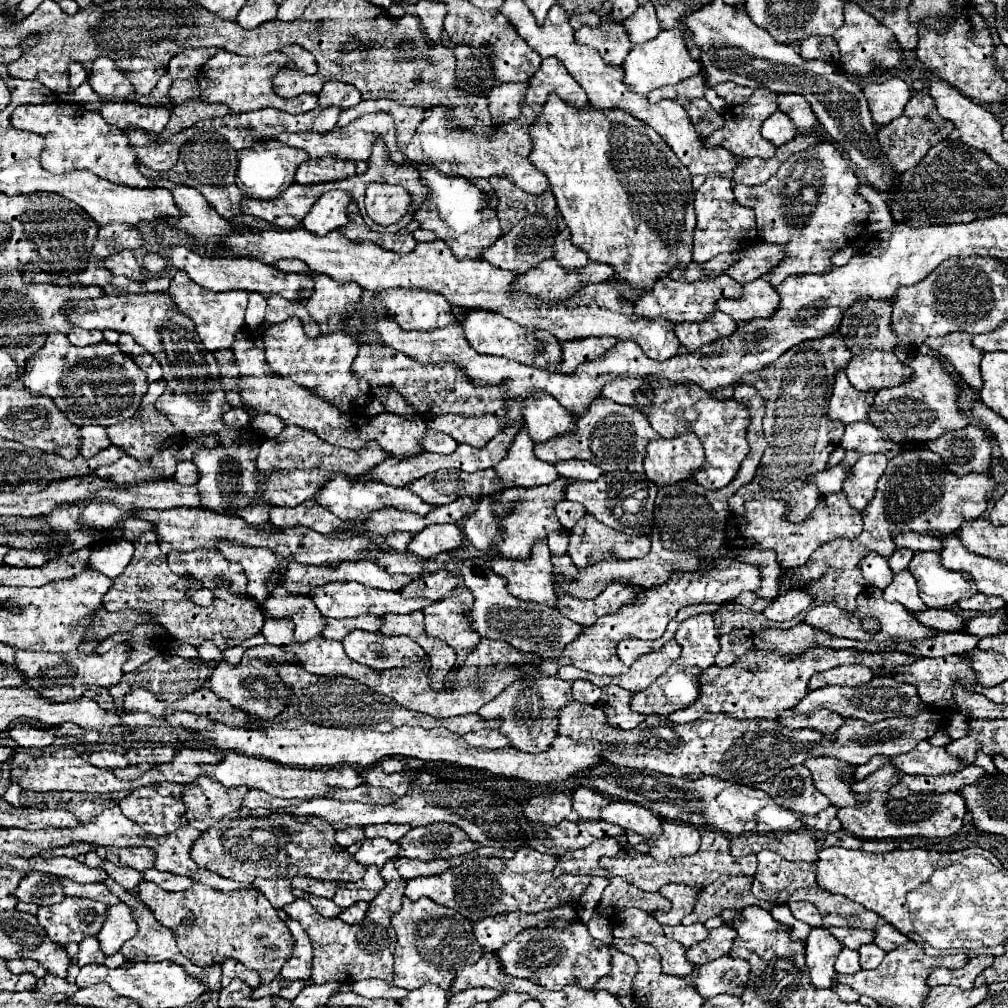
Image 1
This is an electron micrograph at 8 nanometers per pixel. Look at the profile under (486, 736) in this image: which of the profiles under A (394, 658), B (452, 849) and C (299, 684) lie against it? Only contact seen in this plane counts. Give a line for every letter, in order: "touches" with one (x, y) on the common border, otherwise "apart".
A: apart
B: apart
C: touches (480, 728)

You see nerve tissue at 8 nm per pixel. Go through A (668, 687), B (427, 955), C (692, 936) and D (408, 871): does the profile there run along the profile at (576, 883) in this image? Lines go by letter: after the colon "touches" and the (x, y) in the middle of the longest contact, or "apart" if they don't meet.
A: apart
B: touches (440, 905)
C: apart
D: touches (429, 874)

